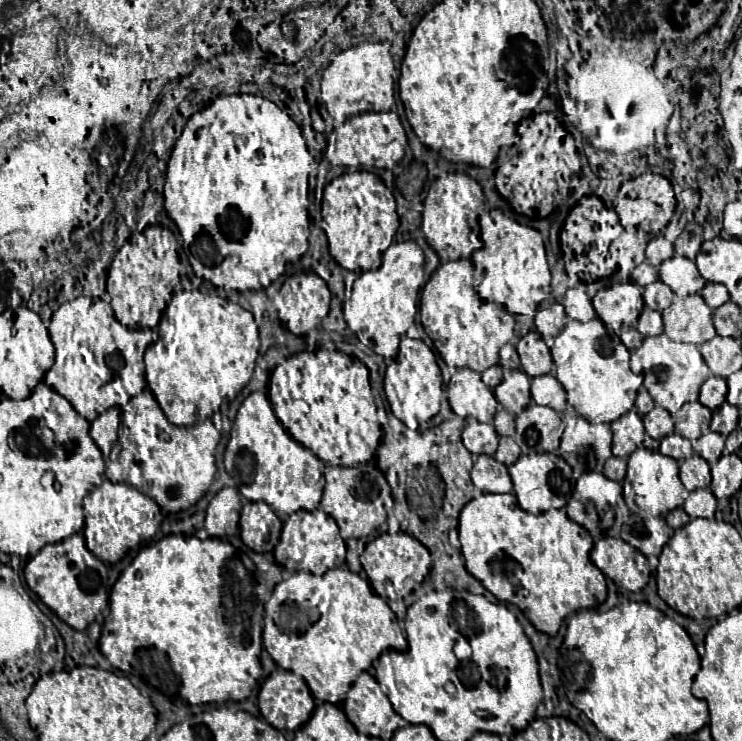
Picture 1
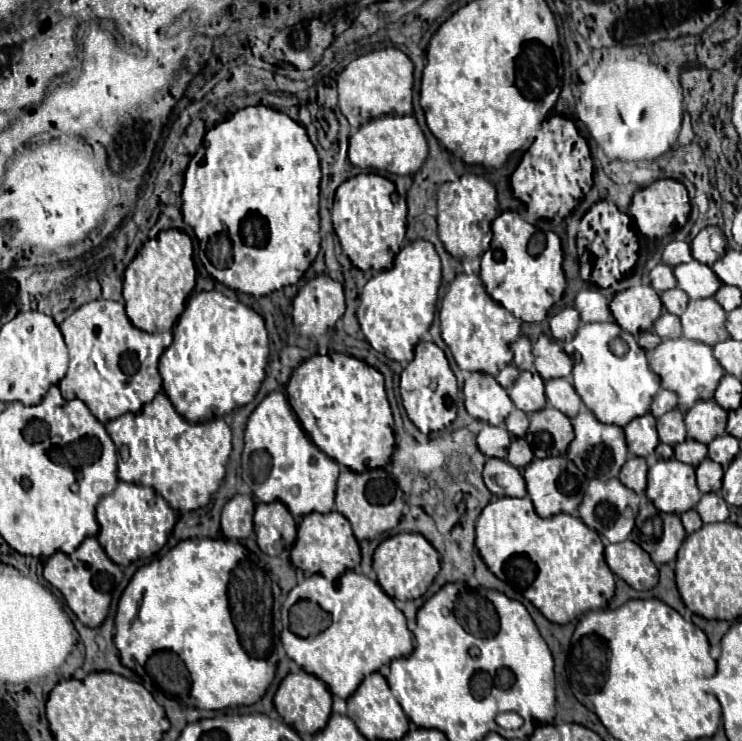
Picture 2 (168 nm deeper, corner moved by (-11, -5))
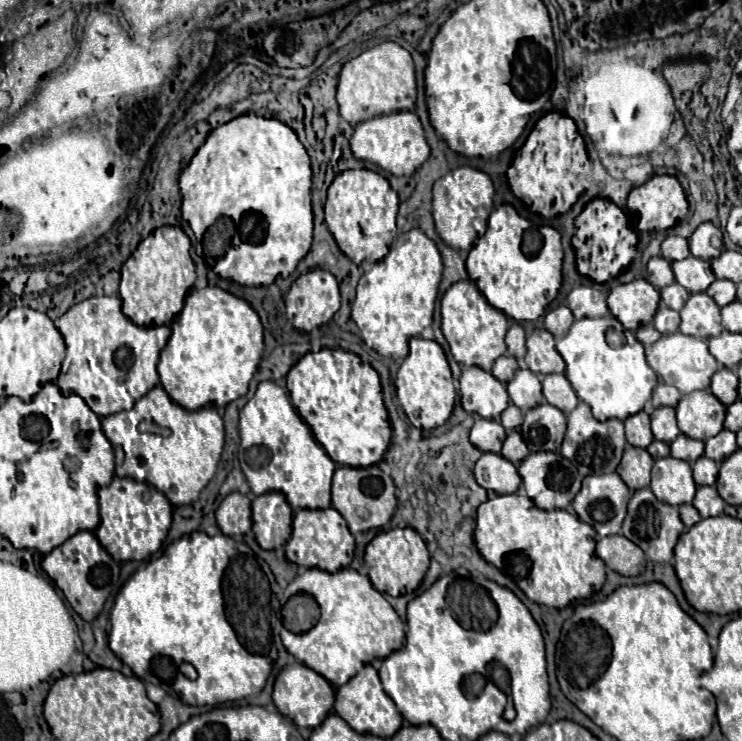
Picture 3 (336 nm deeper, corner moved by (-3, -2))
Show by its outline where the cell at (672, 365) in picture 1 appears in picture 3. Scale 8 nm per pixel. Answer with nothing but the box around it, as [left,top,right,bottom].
[646,331,720,395]

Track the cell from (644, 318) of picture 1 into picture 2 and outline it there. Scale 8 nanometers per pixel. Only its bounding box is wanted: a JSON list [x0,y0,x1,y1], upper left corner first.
[654,312,682,338]

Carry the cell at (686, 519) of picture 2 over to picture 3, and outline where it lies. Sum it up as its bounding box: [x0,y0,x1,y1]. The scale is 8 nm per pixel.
[678,505,702,527]

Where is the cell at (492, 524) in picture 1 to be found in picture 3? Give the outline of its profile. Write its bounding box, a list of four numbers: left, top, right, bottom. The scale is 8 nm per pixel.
[474,495,606,609]

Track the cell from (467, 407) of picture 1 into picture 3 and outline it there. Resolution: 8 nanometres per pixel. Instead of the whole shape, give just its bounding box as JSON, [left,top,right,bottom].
[460,367,510,419]

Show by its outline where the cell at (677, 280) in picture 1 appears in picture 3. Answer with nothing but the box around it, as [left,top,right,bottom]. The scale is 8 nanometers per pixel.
[672,257,716,293]

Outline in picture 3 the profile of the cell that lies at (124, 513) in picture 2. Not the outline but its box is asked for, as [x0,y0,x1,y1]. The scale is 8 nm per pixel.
[94,477,172,561]

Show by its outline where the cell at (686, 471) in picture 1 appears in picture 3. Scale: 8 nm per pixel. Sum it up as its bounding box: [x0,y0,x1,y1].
[692,455,718,487]

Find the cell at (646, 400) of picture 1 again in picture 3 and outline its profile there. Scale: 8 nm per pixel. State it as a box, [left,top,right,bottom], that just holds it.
[652,383,680,409]

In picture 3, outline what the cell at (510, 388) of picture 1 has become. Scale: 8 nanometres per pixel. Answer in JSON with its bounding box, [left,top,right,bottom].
[506,369,542,411]

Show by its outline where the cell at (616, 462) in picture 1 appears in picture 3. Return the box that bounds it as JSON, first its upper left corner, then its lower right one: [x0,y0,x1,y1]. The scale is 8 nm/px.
[616,445,654,489]

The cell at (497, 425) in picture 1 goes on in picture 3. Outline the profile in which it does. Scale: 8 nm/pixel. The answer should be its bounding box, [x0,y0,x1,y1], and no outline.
[500,405,524,431]

